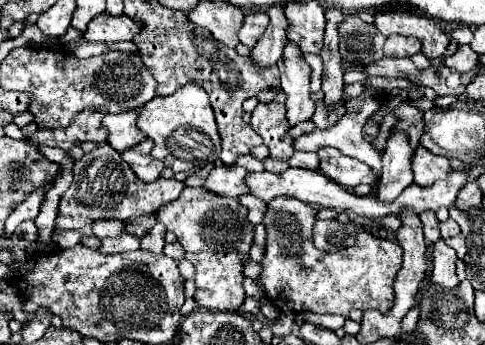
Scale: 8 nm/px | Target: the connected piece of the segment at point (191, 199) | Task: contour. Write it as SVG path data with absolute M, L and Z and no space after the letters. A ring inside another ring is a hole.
M185 187L179 199L163 205L157 221L177 235L183 245L185 259L195 267L195 301L201 309L239 311L245 301L243 267L249 261L255 225L247 221L247 209L237 199L219 197L203 187Z

